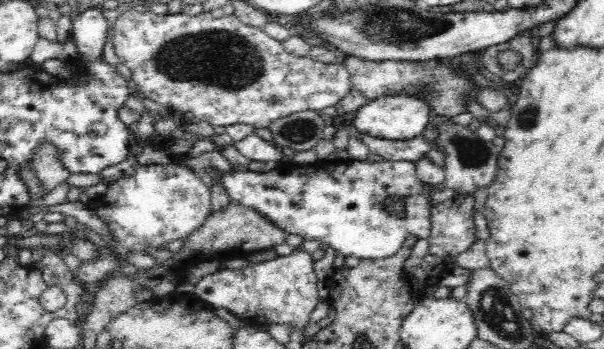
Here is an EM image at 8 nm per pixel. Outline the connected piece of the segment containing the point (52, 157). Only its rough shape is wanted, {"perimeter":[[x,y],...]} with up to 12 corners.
{"perimeter":[[52,143],[35,151],[31,167],[46,190],[66,181],[69,172]]}

